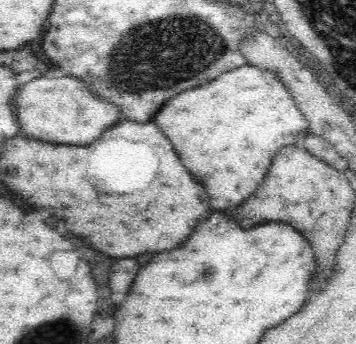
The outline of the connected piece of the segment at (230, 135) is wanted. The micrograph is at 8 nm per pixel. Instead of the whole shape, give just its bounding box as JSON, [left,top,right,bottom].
[152,63,309,210]

